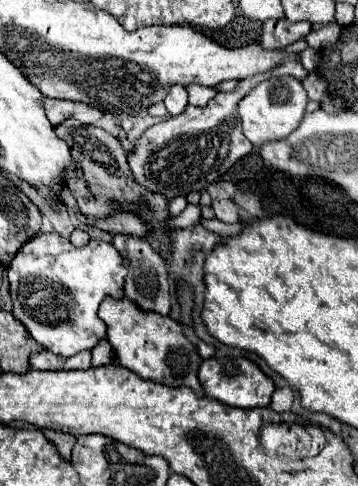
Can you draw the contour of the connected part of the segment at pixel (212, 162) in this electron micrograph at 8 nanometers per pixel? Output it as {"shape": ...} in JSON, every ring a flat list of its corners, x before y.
{"shape":[[288,60,282,66,274,68,274,72,250,76,240,82,234,92,218,92,204,108,188,106,180,116,170,116,156,126,150,126,138,140,138,146,128,154,130,172,136,184,144,186,154,194,166,196,172,200,176,196,188,196,194,190,204,190,208,184,218,180,228,168,232,168,240,158,252,152,252,144,246,140,240,128,236,104,240,96,244,96,254,84,270,78,270,76,292,76,304,80,308,70,302,68,296,60]]}

